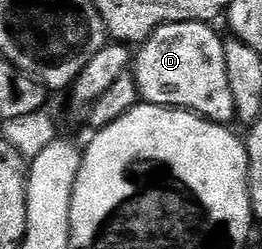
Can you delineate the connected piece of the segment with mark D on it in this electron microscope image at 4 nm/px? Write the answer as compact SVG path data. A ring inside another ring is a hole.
M205 22L164 24L137 47L132 58L132 73L138 85L138 97L151 106L169 106L175 110L189 110L210 122L230 124L235 121L232 88L228 88L228 68L224 68L224 38Z

